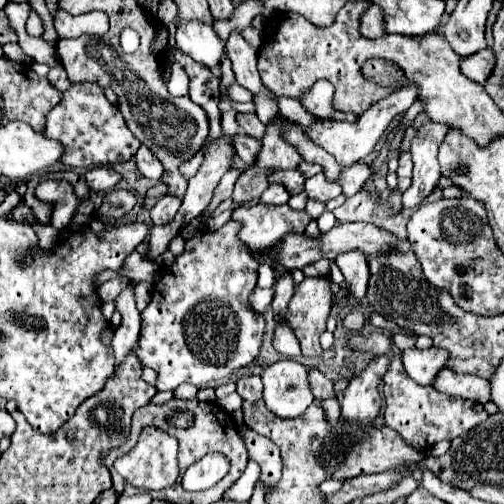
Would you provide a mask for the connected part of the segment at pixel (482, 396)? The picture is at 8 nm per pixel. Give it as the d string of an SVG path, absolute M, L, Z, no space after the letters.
M443 368L437 374L433 386L443 394L475 400L475 402L481 402L481 404L491 400L489 380L479 378L479 376L469 376L469 374L457 374L449 368Z

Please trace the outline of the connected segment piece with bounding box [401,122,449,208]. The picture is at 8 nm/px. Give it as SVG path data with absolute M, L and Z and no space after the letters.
M429 122L413 138L411 142L411 154L413 154L413 164L415 164L413 184L403 194L401 208L411 208L411 206L421 204L437 188L439 178L441 178L437 148L441 146L447 130L449 128L445 124Z

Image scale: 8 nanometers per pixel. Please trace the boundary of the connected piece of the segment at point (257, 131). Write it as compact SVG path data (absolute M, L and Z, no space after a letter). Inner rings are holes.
M253 112L251 114L237 114L237 122L241 124L245 134L249 134L257 140L261 140L261 136L265 134L265 124L261 124L259 118Z

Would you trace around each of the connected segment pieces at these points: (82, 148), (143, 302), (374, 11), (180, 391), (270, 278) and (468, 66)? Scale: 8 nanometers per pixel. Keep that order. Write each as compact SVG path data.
M93 82L71 84L63 92L59 104L47 114L45 136L59 140L67 148L67 154L63 156L61 162L71 168L95 168L95 166L123 164L129 158L133 158L137 148L141 146L141 142L137 142L131 130L127 128L119 108L111 104L105 98L103 88Z
M139 282L135 286L135 302L137 302L137 310L145 310L149 304L149 296L151 296L151 284L149 282Z
M369 4L369 8L365 8L365 12L361 14L359 32L361 32L361 36L365 36L369 40L377 40L387 34L383 12L381 12L381 8L377 8L377 4Z
M183 383L174 390L173 395L179 399L192 400L196 397L197 391L197 387L189 383Z
M261 264L259 266L259 282L257 282L257 286L259 288L273 288L273 284L275 284L273 270L269 270L267 264Z
M489 48L475 52L473 56L465 56L465 60L461 60L461 72L467 78L481 82L481 84L487 80L493 66L495 66L493 64L493 50L489 50Z

